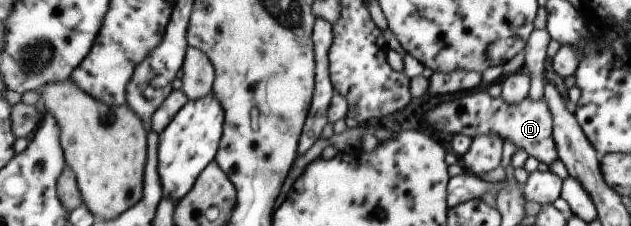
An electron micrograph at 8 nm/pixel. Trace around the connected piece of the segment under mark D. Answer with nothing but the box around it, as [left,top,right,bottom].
[425,90,558,167]

